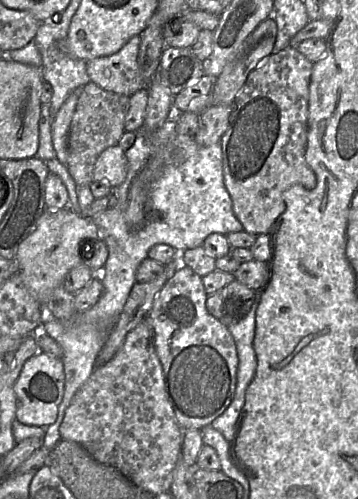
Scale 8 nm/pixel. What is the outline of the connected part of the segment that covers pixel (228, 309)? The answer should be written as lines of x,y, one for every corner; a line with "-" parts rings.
235,279
222,289
208,294
206,308
212,316
228,326
248,314
255,300
255,292

